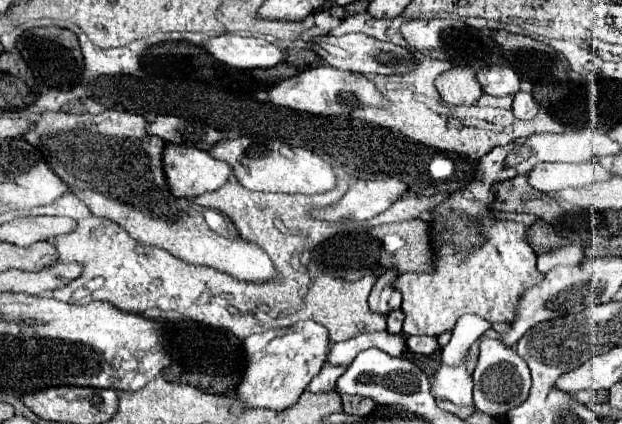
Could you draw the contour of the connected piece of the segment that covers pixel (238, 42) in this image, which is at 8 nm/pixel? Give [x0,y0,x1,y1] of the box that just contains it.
[206,34,286,70]

